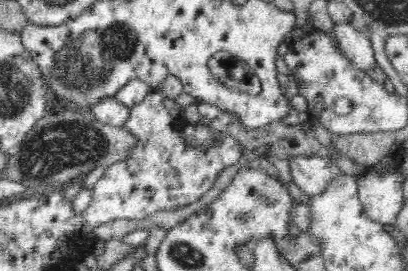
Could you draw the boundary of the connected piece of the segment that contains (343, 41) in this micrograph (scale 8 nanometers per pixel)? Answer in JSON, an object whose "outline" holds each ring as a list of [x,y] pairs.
{"outline":[[[335,22],[331,30],[340,47],[358,68],[373,68],[375,59],[369,39],[349,23]]]}

